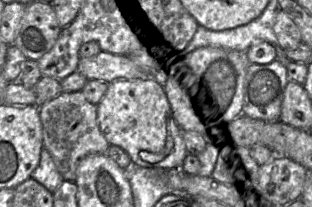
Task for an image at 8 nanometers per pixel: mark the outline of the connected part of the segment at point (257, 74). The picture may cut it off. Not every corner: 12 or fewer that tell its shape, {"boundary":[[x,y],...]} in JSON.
{"boundary":[[284,61],[249,64],[244,115],[277,122]]}

